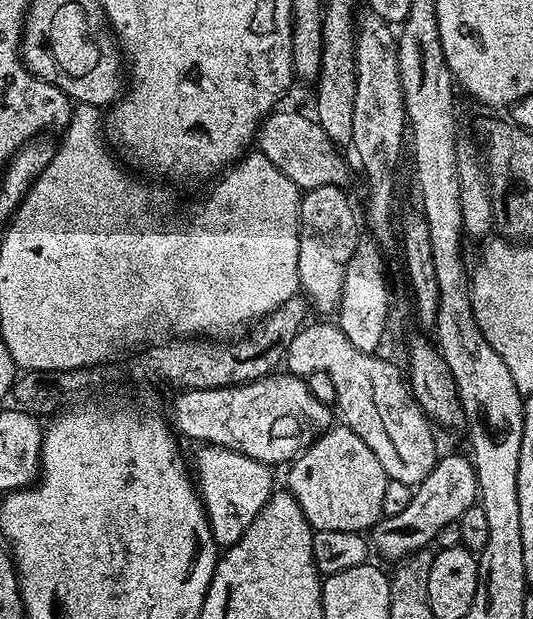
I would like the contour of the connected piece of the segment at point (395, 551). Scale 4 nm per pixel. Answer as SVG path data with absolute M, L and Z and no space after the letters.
M441 455L426 480L413 489L409 507L397 516L386 516L376 524L373 545L393 562L401 561L419 550L427 549L438 532L446 524L459 521L461 514L477 503L478 497L476 470L471 459L467 455Z

